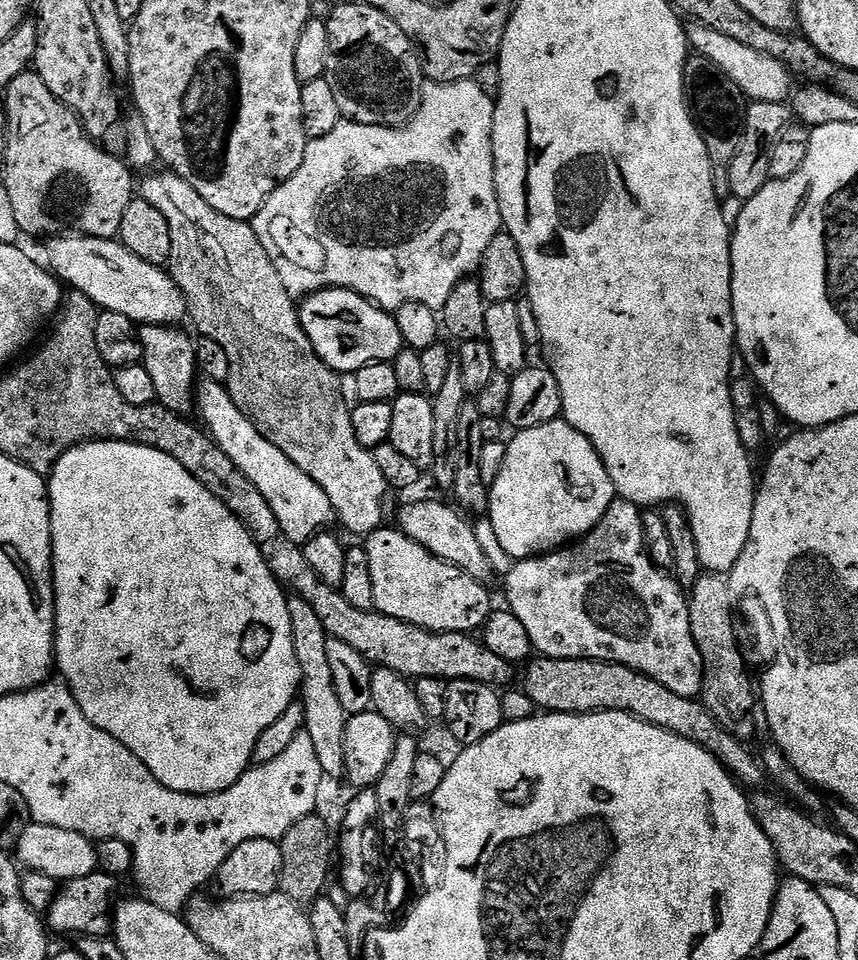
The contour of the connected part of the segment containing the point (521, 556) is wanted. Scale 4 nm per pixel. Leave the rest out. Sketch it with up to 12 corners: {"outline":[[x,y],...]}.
{"outline":[[564,419],[521,428],[486,516],[513,561],[600,521],[617,495]]}

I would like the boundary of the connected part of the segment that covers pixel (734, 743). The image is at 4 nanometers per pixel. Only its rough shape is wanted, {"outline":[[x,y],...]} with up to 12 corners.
{"outline":[[540,656],[522,690],[545,713],[629,712],[702,746],[745,789],[761,757],[703,702],[590,658]]}

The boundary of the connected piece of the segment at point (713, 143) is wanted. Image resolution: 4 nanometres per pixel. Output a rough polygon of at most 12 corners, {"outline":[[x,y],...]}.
{"outline":[[710,58],[684,64],[688,111],[717,196],[744,132],[746,97]]}

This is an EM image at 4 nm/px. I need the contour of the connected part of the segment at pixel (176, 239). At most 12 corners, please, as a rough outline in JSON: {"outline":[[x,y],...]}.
{"outline":[[171,170],[138,192],[166,271],[230,358],[234,406],[346,531],[386,478],[249,221]]}

